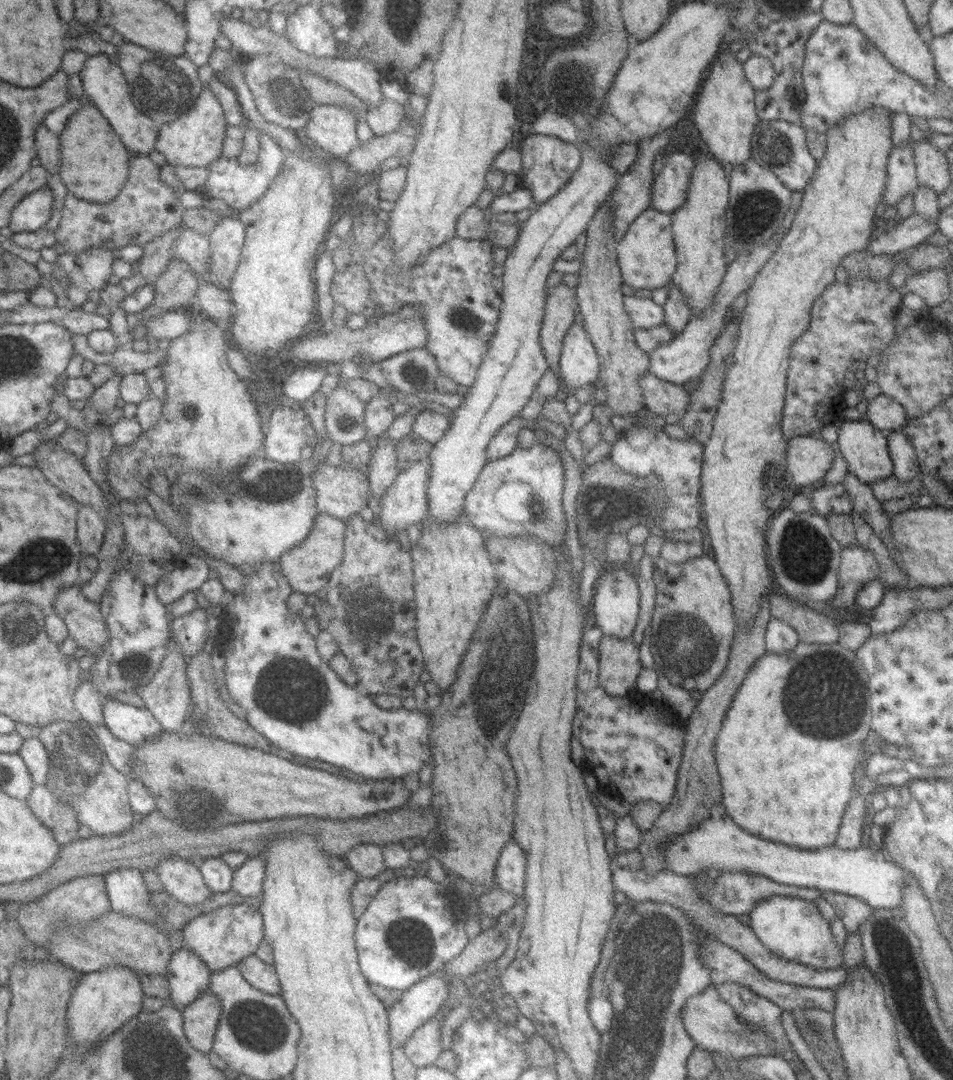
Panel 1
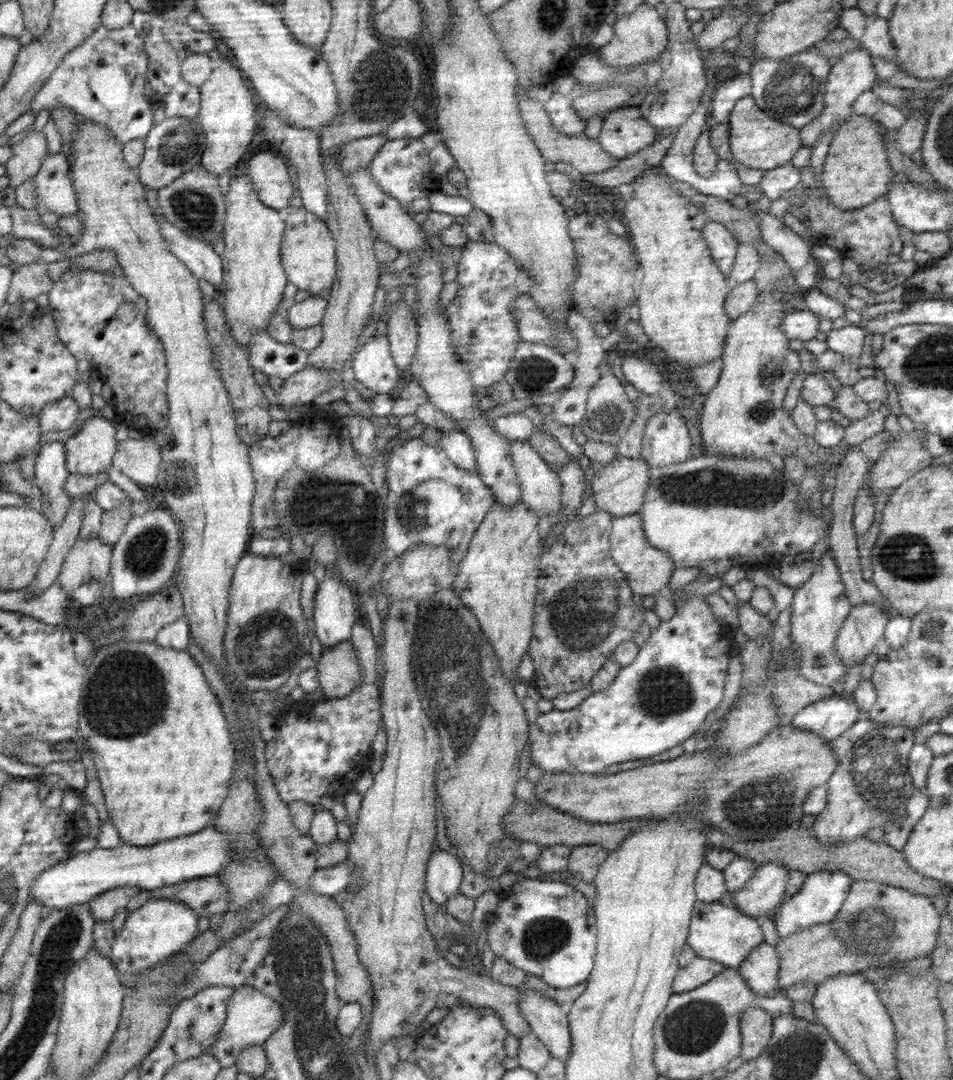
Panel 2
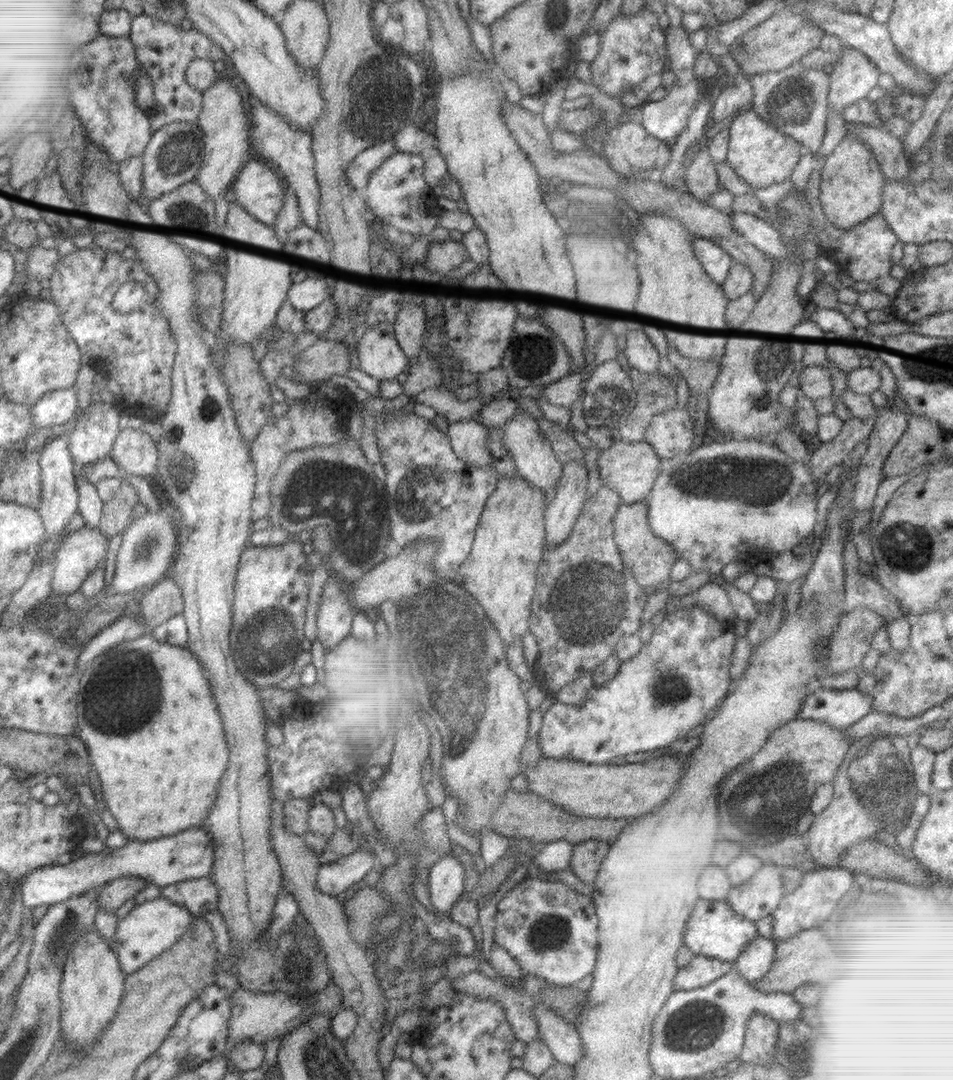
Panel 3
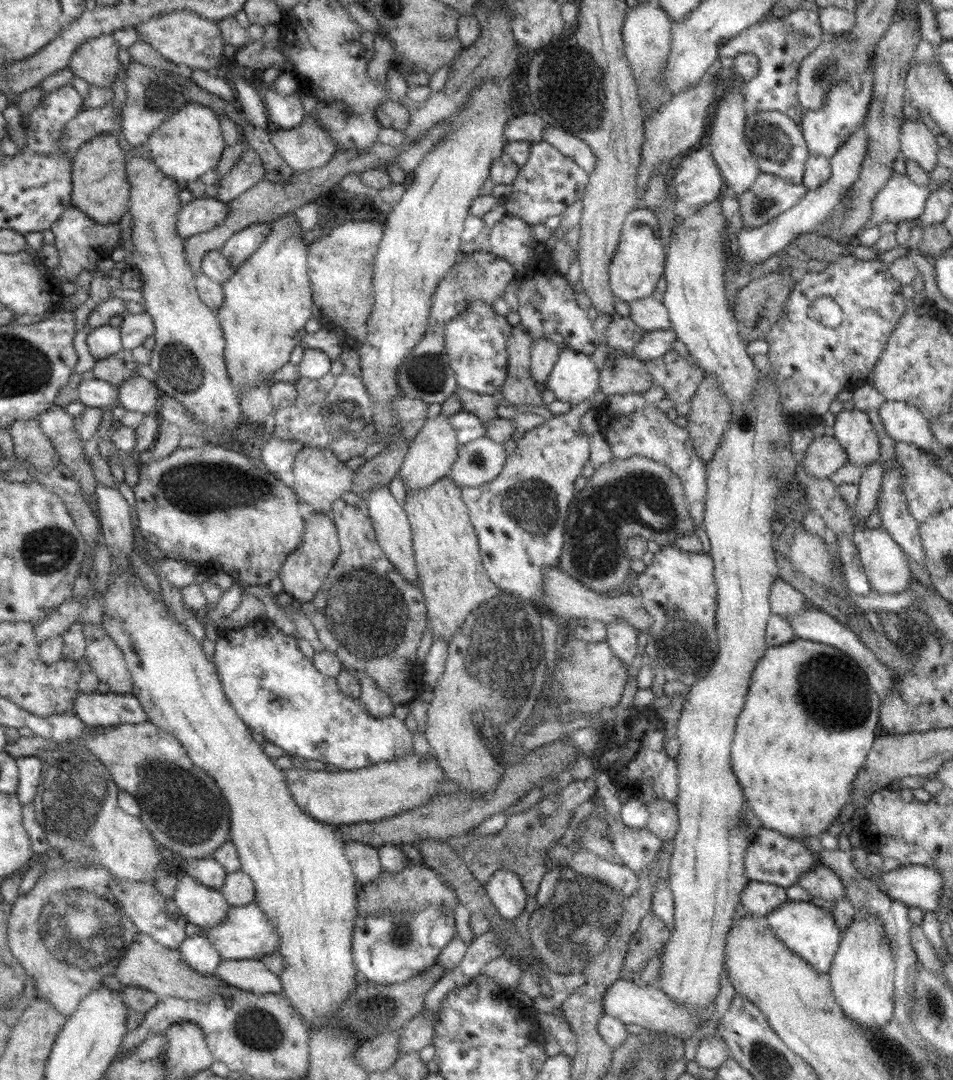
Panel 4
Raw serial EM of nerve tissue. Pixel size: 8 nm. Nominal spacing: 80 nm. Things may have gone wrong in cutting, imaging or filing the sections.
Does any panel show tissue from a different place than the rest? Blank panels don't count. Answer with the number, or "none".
none

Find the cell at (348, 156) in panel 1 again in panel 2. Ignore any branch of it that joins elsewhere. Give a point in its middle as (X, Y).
(587, 156)

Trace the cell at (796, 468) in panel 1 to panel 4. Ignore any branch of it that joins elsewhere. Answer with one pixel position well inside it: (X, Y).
(824, 456)

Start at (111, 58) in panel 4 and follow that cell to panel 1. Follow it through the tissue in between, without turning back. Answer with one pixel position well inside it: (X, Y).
(104, 84)

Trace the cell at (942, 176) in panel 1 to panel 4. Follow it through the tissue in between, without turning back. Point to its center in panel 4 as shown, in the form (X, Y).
(916, 143)

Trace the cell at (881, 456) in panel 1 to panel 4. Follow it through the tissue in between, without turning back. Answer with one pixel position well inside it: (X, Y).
(853, 431)

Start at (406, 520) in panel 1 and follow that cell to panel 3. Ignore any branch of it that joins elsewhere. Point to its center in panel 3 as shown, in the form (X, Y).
(535, 461)

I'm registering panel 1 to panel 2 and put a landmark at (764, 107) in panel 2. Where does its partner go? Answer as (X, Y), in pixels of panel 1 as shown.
(188, 107)

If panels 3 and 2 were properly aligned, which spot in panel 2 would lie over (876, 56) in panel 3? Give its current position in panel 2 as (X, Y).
(878, 48)

